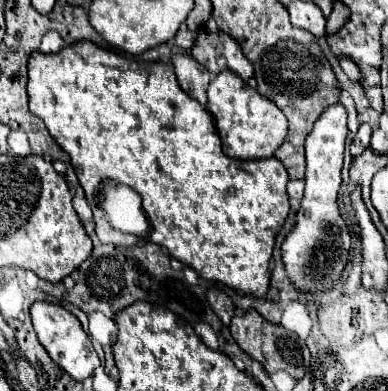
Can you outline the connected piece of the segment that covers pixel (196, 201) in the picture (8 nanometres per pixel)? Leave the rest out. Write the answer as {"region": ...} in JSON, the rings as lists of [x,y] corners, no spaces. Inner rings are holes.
{"region":[[[75,42],[57,54],[33,52],[27,68],[29,110],[45,122],[53,140],[69,154],[71,166],[95,210],[95,232],[103,244],[135,246],[141,240],[139,236],[107,228],[97,188],[103,178],[109,178],[141,194],[149,216],[145,238],[165,246],[173,258],[191,266],[209,282],[223,282],[243,294],[265,296],[271,278],[269,260],[275,236],[289,214],[289,198],[285,192],[289,174],[281,160],[263,158],[243,162],[225,156],[211,114],[181,90],[173,66],[131,60],[119,52],[103,50],[93,42]]]}

